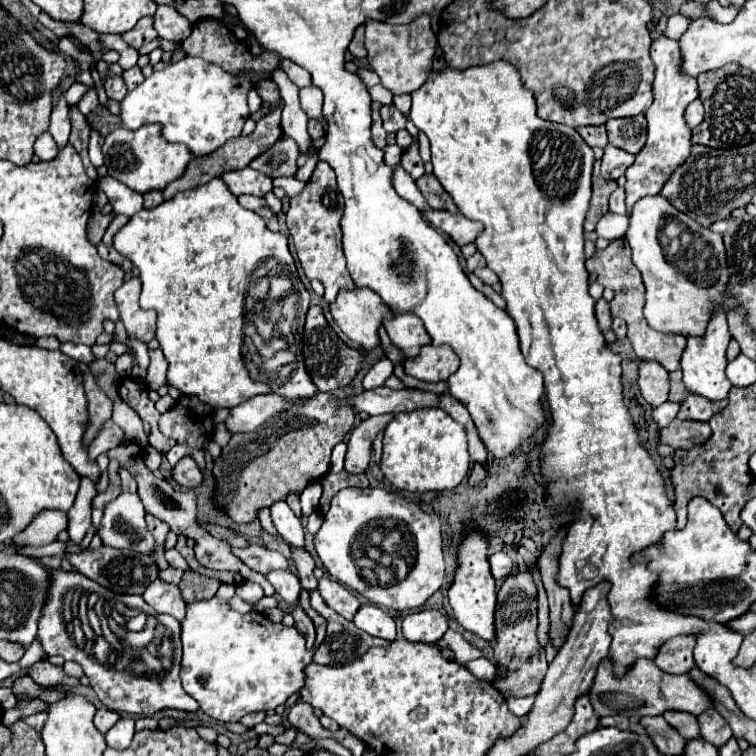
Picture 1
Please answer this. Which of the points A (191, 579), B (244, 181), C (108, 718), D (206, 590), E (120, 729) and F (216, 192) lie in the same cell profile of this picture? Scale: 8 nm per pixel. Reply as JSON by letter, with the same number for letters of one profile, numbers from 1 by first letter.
{"A":1,"B":2,"C":3,"D":1,"E":4,"F":5}

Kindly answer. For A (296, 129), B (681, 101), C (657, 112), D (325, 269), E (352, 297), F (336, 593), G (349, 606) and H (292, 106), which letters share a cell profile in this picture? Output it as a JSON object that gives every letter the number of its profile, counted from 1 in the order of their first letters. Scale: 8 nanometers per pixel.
{"A":1,"B":2,"C":2,"D":3,"E":4,"F":5,"G":5,"H":1}

